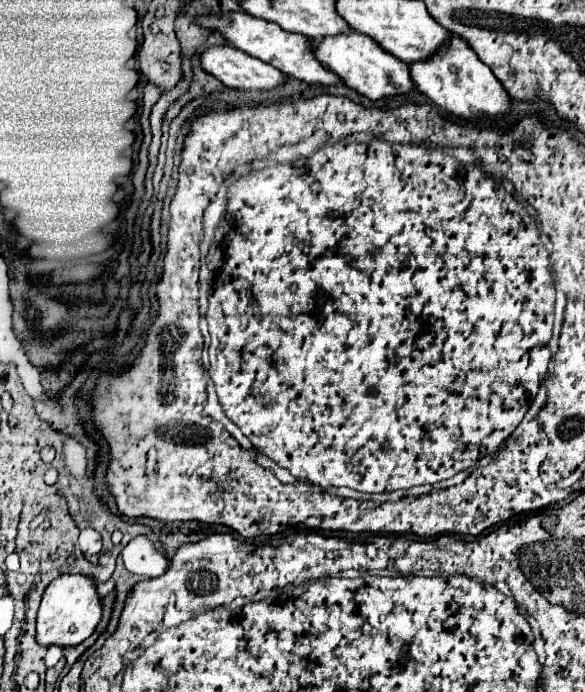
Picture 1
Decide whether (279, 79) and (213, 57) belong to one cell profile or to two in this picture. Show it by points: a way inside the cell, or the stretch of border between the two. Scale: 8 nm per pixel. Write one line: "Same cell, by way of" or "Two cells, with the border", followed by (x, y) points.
Same cell, by way of (258, 80), (234, 58)

